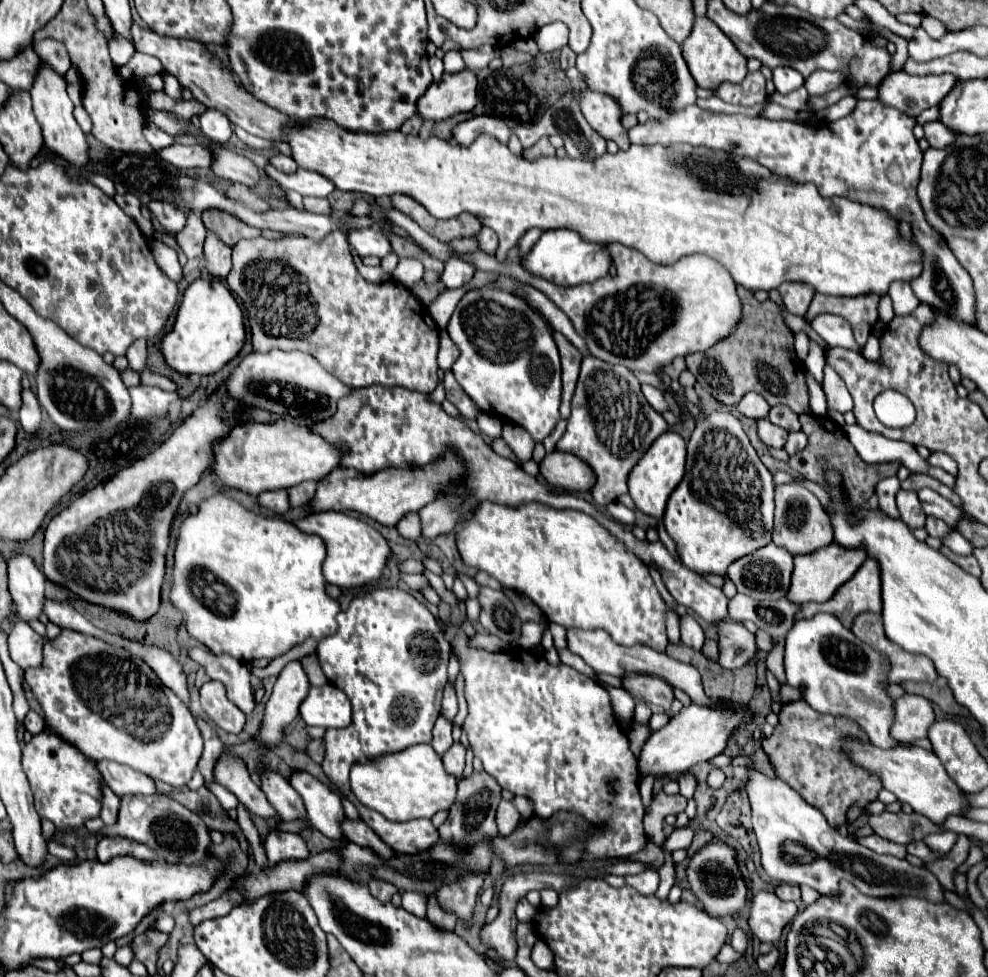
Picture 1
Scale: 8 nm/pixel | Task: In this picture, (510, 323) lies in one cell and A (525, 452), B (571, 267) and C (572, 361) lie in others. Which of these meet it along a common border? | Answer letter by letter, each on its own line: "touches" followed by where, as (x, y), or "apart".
A: touches (523, 428)
B: apart
C: touches (560, 374)

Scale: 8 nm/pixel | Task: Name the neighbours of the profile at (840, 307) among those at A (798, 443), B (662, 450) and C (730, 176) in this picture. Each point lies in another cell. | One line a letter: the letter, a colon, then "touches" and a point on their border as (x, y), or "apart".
A: apart
B: apart
C: touches (846, 296)

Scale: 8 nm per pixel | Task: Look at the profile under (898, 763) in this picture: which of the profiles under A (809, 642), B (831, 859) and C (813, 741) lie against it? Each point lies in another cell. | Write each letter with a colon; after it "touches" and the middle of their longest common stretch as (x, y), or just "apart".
A: touches (880, 748)
B: apart
C: touches (860, 764)

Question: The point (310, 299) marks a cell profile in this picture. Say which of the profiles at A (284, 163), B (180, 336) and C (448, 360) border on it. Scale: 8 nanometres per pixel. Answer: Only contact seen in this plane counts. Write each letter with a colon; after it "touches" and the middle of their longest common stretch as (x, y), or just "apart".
A: apart
B: touches (237, 299)
C: touches (437, 353)

